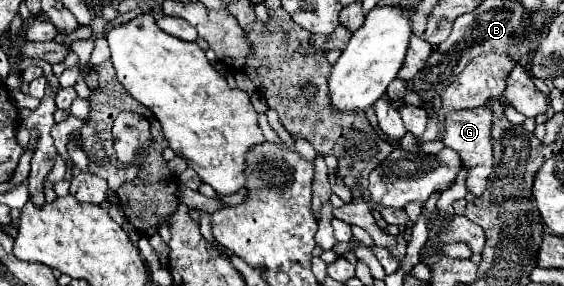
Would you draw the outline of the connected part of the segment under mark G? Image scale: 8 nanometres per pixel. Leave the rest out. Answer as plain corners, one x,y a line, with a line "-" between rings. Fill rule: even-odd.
479,106
473,110
459,110
459,112
449,112
445,118
445,146
453,148
459,152
459,156
465,160
465,166
469,168
467,176
467,188
479,196
485,190
487,176
491,174
493,168
493,152
491,152
491,122
493,122
493,112
489,106

